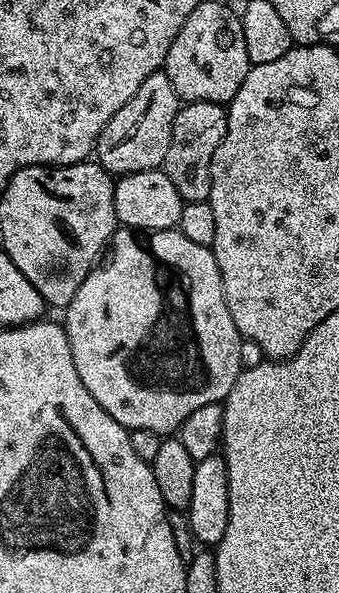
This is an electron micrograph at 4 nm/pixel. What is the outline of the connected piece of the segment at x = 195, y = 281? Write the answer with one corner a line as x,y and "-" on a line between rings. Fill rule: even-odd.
119,227
110,237
110,244
106,246
98,264
91,269
89,275
80,283
80,291
72,299
70,305
65,306
66,321
64,328
68,335
68,343
72,347
72,363
76,363
76,371
84,387
92,394
92,399
116,419
124,428
140,431
152,431
159,435
177,434
178,428
192,415
192,411
200,407
208,407
208,403
225,402
228,391
232,391
232,383
236,383
238,374
244,368
242,362
242,345
244,339
238,334
236,323
232,323
232,315
228,315
228,303
224,299
224,283
220,279
220,267
216,263
213,248
200,243
192,243
177,228
156,229
139,235
133,229

